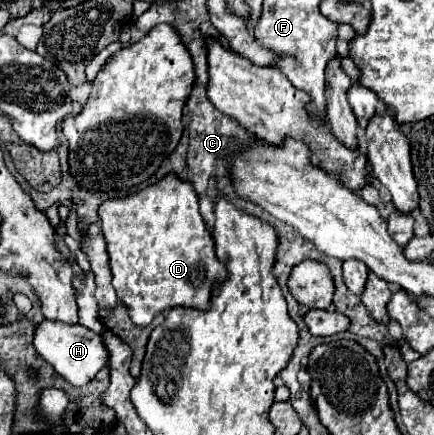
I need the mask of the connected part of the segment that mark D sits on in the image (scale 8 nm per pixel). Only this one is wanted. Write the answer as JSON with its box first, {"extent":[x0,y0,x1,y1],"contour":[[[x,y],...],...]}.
{"extent":[98,174,226,326],"contour":[[[168,174],[138,194],[108,198],[102,202],[98,216],[102,234],[108,242],[112,286],[116,288],[118,298],[126,304],[134,324],[148,326],[156,314],[168,312],[174,306],[194,306],[200,310],[206,310],[210,306],[212,284],[218,278],[226,276],[226,264],[220,262],[214,254],[214,240],[204,224],[204,218],[198,212],[198,196],[190,182]]]}

